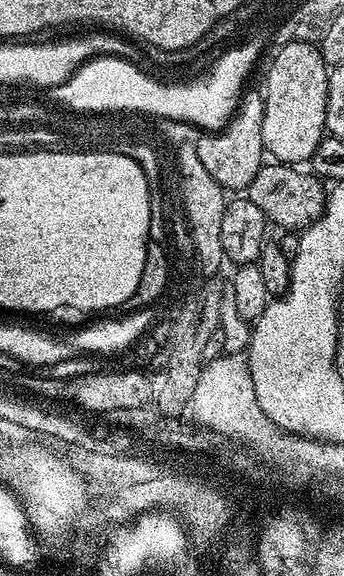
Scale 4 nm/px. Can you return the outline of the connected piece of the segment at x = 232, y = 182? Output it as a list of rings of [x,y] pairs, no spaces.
[[[249,89],[240,99],[239,107],[231,122],[224,129],[205,133],[196,141],[196,155],[206,167],[206,172],[214,176],[219,186],[228,192],[247,191],[250,180],[258,176],[266,162],[266,151],[262,138],[262,116],[264,115],[264,95],[259,89]]]

